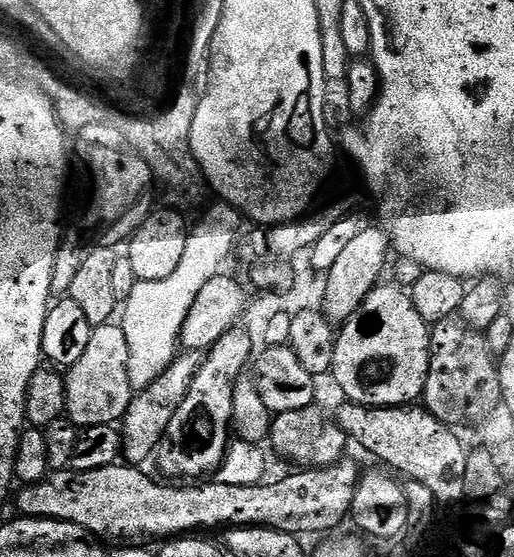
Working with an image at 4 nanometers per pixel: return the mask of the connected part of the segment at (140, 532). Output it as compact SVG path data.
M349 460L325 466L320 470L302 468L297 472L290 472L294 474L280 479L279 482L267 481L257 486L237 486L217 480L190 484L194 486L169 486L166 482L149 478L144 471L146 470L137 465L129 464L115 464L95 470L55 470L39 482L21 487L17 513L27 518L51 518L71 522L102 540L170 540L175 536L202 532L205 526L210 530L217 526L266 526L269 530L279 530L295 536L325 535L327 532L337 531L334 529L342 521L347 521L360 477L357 464Z

